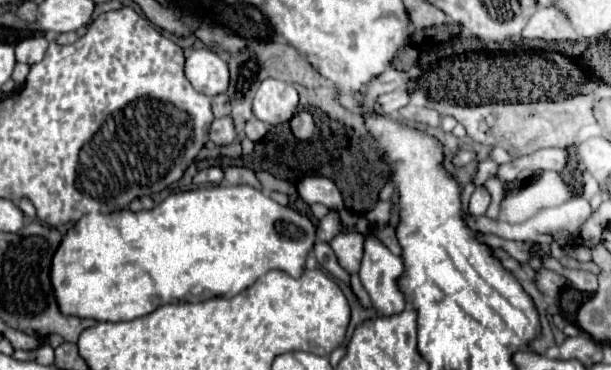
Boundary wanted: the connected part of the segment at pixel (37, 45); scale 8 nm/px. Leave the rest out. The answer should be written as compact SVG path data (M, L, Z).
M44 36L40 38L26 38L16 46L16 60L24 64L36 64L44 58L48 48L48 40Z

